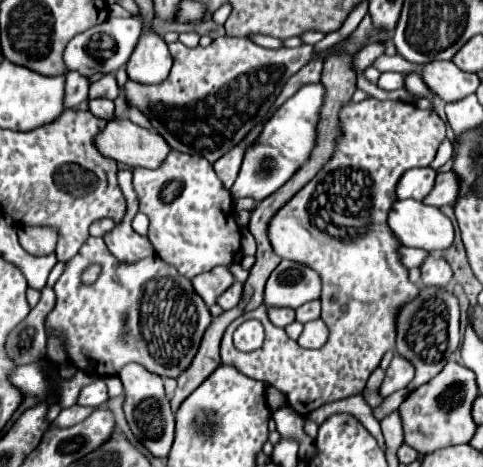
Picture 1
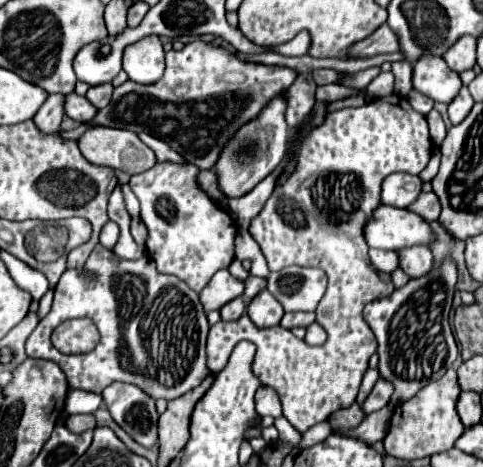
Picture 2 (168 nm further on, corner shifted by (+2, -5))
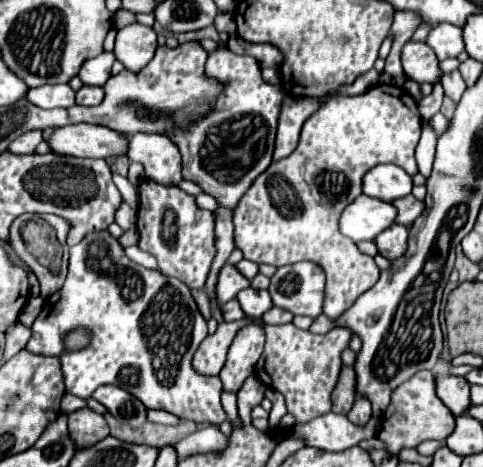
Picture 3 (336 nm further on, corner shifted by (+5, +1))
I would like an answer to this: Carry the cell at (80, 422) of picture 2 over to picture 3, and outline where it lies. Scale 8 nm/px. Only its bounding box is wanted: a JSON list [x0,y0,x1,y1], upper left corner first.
[68,407,108,447]

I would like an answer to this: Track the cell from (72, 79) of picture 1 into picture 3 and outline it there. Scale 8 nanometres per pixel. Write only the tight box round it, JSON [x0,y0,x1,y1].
[8,129,42,153]

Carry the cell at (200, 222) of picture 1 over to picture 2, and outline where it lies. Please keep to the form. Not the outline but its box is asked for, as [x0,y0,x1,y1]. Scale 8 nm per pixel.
[129,163,235,291]

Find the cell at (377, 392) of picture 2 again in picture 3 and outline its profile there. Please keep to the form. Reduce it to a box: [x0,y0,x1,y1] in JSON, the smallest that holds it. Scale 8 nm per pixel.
[348,397,372,425]

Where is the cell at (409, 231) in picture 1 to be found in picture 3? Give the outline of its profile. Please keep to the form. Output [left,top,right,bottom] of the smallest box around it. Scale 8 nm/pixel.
[340,195,398,243]

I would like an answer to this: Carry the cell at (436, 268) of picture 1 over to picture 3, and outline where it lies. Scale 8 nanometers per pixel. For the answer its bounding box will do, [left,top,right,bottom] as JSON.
[374,225,408,261]

